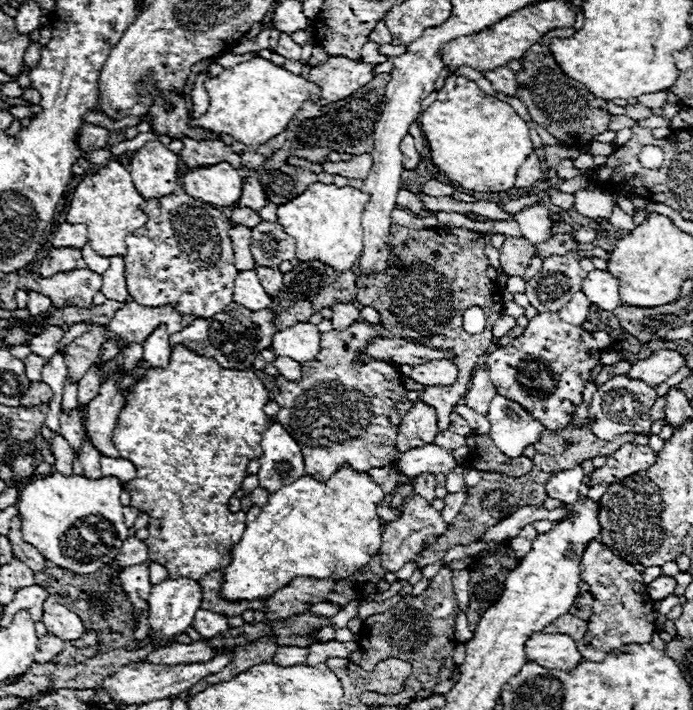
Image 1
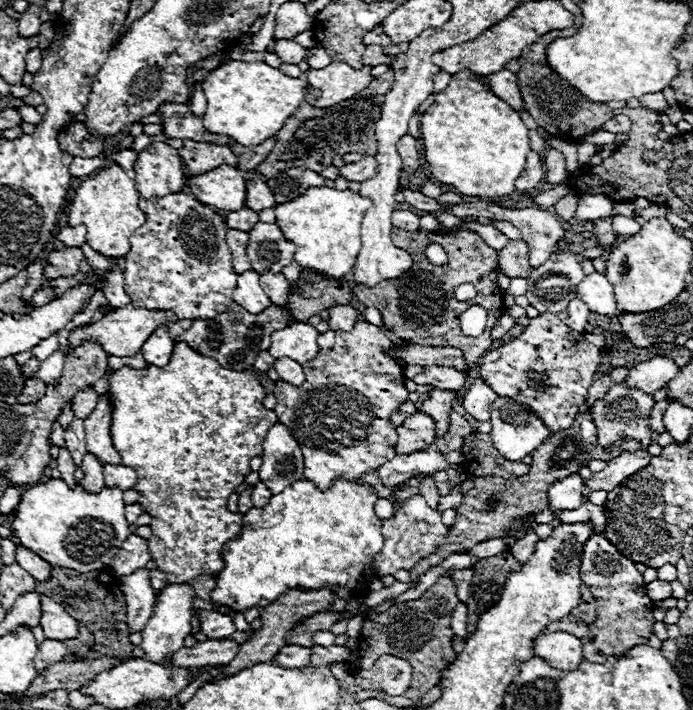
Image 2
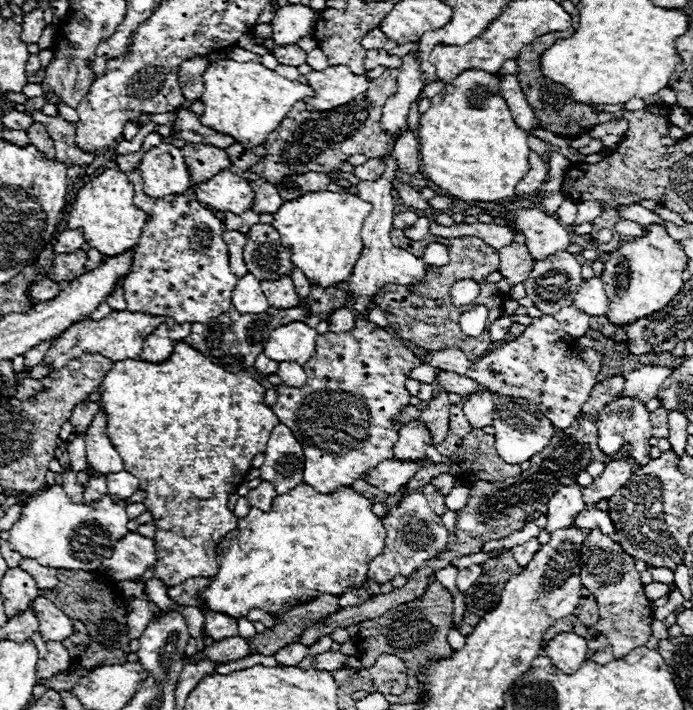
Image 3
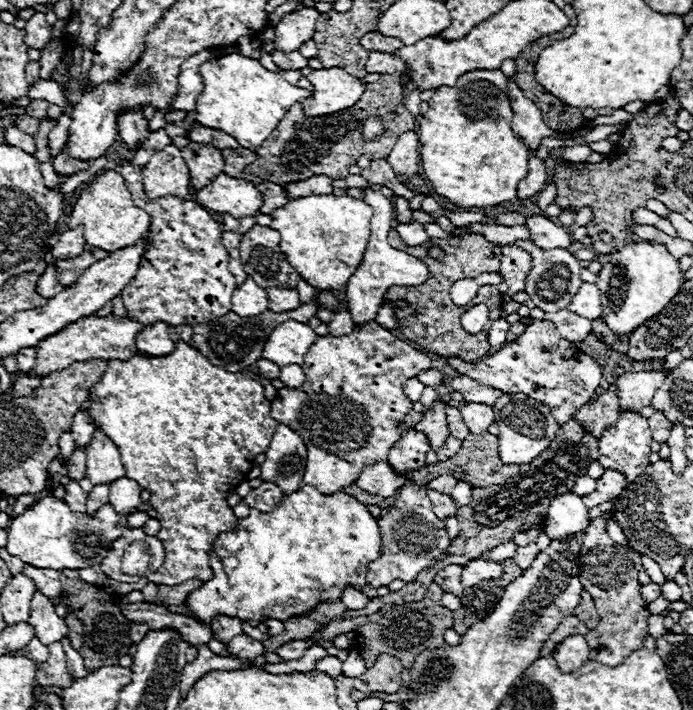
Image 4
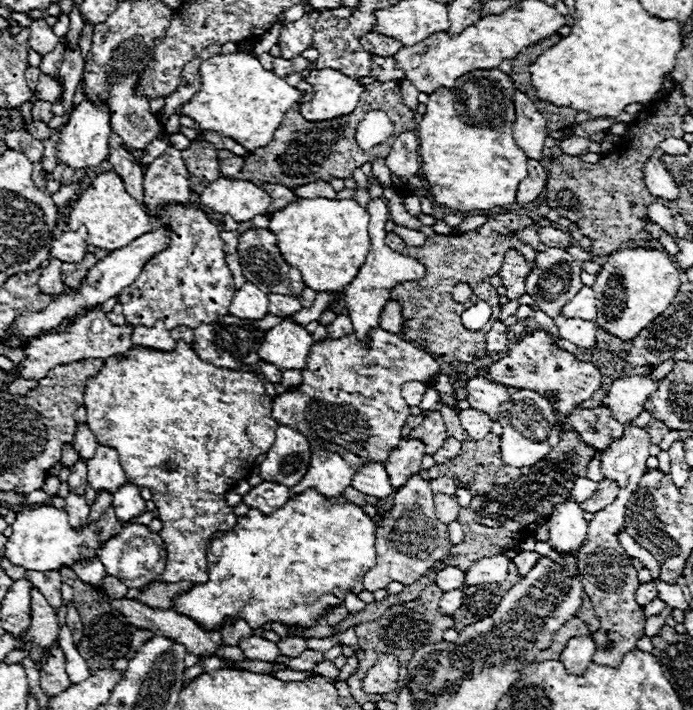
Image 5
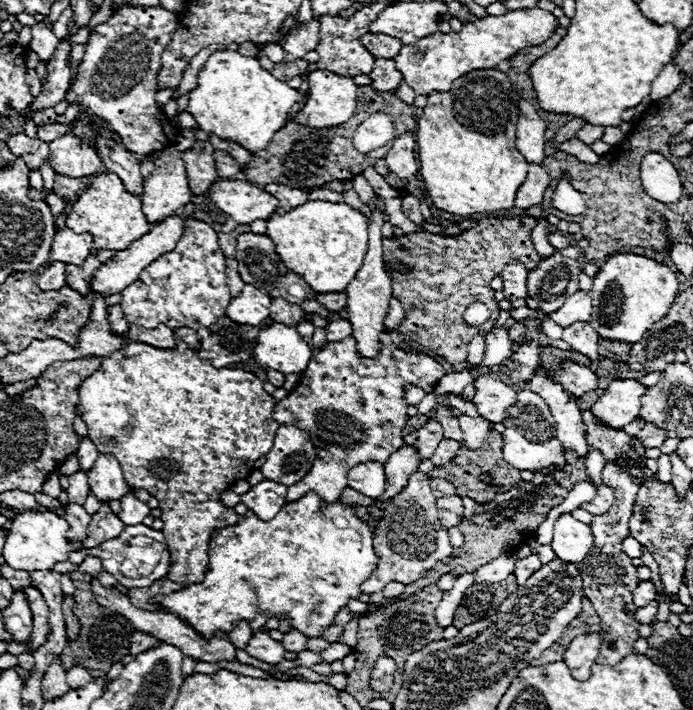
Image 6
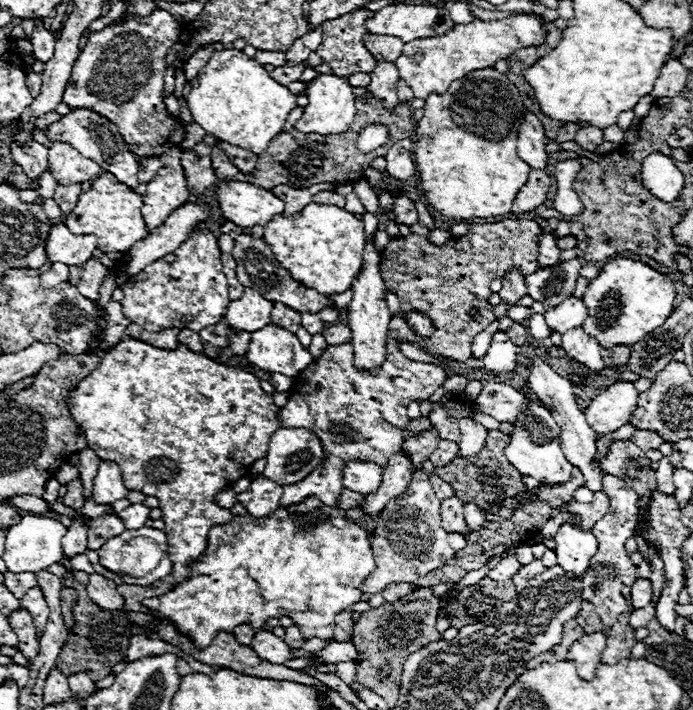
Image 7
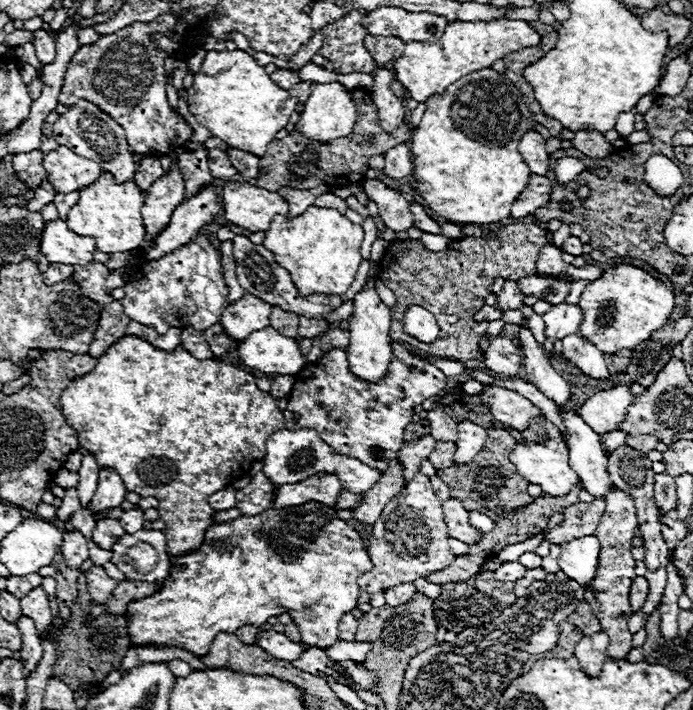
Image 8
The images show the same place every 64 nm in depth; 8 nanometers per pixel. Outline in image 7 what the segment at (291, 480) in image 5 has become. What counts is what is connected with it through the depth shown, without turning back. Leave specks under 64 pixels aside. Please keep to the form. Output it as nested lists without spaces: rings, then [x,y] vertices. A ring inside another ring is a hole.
[[[278,428],[270,440],[264,476],[276,484],[304,480],[324,460],[324,450],[314,432],[306,428]]]

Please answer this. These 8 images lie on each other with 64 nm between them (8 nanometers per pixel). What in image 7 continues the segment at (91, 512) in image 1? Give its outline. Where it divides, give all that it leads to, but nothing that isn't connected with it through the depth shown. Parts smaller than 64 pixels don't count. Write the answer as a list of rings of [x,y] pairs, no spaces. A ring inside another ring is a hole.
[[[26,514],[14,524],[6,534],[6,548],[4,548],[4,562],[10,572],[40,572],[50,564],[60,562],[64,556],[62,552],[62,536],[66,534],[66,526],[54,518],[40,516],[40,514]]]

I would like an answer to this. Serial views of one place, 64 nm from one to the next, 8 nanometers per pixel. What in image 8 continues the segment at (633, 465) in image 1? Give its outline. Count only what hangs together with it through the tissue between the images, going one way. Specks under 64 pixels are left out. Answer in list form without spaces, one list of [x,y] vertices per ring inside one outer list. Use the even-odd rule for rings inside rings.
[[[596,498],[594,502],[578,502],[564,510],[564,524],[552,530],[546,540],[560,544],[562,540],[572,540],[574,536],[590,536],[596,532],[596,526],[606,510],[606,498]]]

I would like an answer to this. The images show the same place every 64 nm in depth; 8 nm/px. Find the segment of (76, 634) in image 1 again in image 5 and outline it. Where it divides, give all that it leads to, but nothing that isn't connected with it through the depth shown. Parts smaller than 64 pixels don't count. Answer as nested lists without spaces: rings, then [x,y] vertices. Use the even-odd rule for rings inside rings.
[[[36,588],[30,594],[32,594],[32,622],[24,642],[18,648],[22,648],[28,642],[36,642],[42,648],[48,648],[58,640],[58,632],[60,632],[58,618],[50,608],[50,604],[46,602],[46,598]]]

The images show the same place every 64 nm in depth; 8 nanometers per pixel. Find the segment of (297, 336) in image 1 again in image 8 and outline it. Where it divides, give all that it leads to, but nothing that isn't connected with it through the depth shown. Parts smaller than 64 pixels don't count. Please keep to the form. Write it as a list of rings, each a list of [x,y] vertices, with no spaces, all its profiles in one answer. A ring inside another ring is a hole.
[[[274,328],[252,332],[238,348],[240,360],[264,374],[296,374],[306,366],[296,338],[288,338]]]

